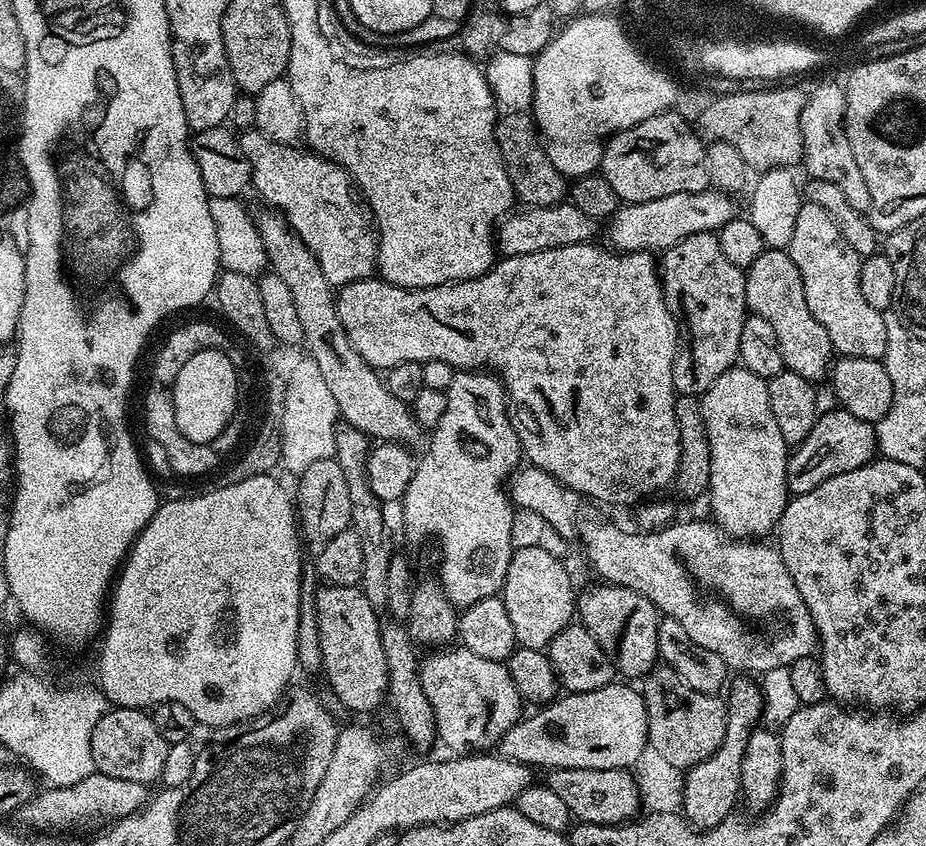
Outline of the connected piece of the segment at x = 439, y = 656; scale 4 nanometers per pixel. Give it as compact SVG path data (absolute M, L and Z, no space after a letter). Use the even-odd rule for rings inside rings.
M452 646L447 650L436 650L425 655L420 665L420 681L422 690L426 690L426 698L430 698L430 706L434 710L439 743L444 743L449 748L449 753L473 754L495 749L506 730L513 728L522 719L522 699L508 673L507 663L481 658L479 654L474 654L462 646Z

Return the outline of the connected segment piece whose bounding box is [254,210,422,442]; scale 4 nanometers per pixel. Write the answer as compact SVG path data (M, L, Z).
M263 211L255 213L254 219L268 255L267 267L276 272L290 289L294 306L298 306L298 319L304 335L303 347L308 348L310 359L318 362L318 370L322 370L322 378L326 378L326 386L343 423L357 428L376 442L412 442L416 435L421 435L422 429L412 415L411 407L394 398L385 386L381 373L354 350L342 326L342 318L338 318L333 285L329 284L326 274L322 274L318 258L314 258L312 251L279 212Z

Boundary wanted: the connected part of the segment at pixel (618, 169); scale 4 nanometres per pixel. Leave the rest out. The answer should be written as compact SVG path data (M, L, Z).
M669 110L660 116L646 118L646 122L638 122L638 126L616 133L605 143L599 171L606 182L614 186L614 194L618 194L621 202L641 204L654 198L666 198L666 194L702 192L709 187L704 161L705 141L693 125L692 129L674 113Z

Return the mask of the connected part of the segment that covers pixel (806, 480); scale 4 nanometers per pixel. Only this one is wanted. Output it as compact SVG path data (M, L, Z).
M833 406L829 412L821 411L816 417L810 434L801 444L795 445L788 457L788 491L792 496L801 496L814 486L822 486L826 478L838 478L838 474L846 474L850 470L858 470L862 466L877 459L876 430L869 421L854 418L845 408Z

